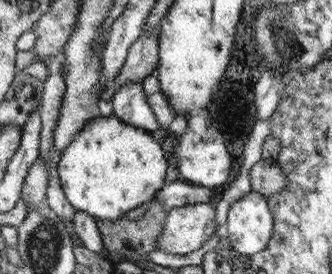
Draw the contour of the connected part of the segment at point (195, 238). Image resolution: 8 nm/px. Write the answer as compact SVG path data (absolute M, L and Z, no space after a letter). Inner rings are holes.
M207 203L172 208L164 220L158 238L158 250L174 255L188 255L199 250L216 233L216 213Z

